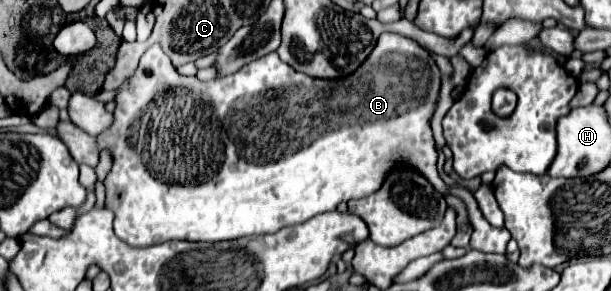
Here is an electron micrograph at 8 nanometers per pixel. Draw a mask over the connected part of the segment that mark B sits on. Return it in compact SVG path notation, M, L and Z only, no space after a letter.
M395 32L381 34L375 50L363 62L363 68L357 74L347 76L341 82L339 80L327 82L327 80L307 78L305 74L295 72L289 64L285 64L279 58L277 52L267 54L265 58L259 58L257 62L251 62L249 66L245 66L243 70L239 70L237 74L231 74L227 78L219 78L219 80L213 80L213 82L199 82L197 78L179 76L167 54L163 50L157 50L157 44L153 44L143 54L135 76L129 78L117 94L117 110L115 110L113 126L97 136L99 148L103 150L103 148L111 146L111 152L113 152L113 168L105 178L105 188L107 188L105 206L115 212L115 234L123 242L127 242L129 246L137 246L137 248L163 244L167 240L221 242L221 240L237 240L237 238L243 238L243 236L275 234L281 228L303 224L305 220L313 218L315 214L333 212L333 210L337 210L339 202L349 202L353 198L365 198L365 196L373 194L375 190L379 190L379 186L383 184L383 178L387 176L387 172L393 168L395 162L407 162L413 168L417 168L423 176L427 176L427 180L433 182L433 186L441 194L445 194L445 192L455 194L455 196L459 196L467 202L469 218L471 218L471 224L473 224L473 230L475 230L473 236L471 236L471 248L481 250L481 252L505 254L507 242L511 240L509 230L507 228L493 228L483 218L483 214L481 214L481 210L479 210L479 206L477 206L477 202L475 202L475 198L469 190L463 190L463 188L453 190L439 178L437 158L435 158L435 140L433 140L431 126L429 126L429 118L435 110L435 102L437 102L437 96L439 96L439 86L441 86L441 72L435 66L435 62L431 60L431 56L415 40L405 38L401 34L395 34Z

